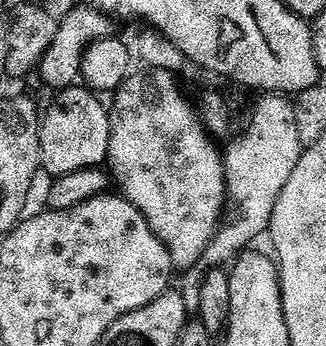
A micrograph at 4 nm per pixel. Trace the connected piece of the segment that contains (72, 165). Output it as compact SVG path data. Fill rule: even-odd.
M72 91L60 108L55 108L41 120L39 146L42 152L41 164L44 169L58 178L86 168L100 167L108 159L111 151L112 113L102 104L98 95L90 91Z

